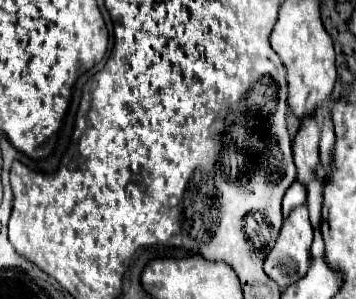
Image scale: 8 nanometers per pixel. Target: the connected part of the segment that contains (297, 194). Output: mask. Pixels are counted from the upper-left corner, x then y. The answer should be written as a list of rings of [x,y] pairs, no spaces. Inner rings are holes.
[[[293,181],[283,197],[283,213],[289,213],[289,209],[293,209],[293,205],[305,203],[305,197],[307,197],[307,187],[299,181]]]

